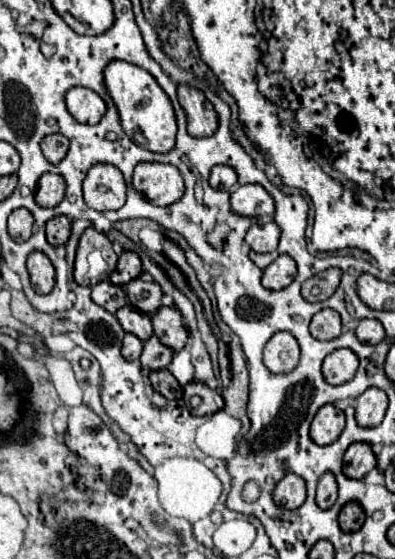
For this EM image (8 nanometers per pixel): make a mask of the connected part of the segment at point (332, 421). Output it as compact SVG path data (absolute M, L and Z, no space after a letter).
M323 405L311 423L309 437L317 445L329 445L341 435L343 427L345 427L345 413L335 409L333 405Z

